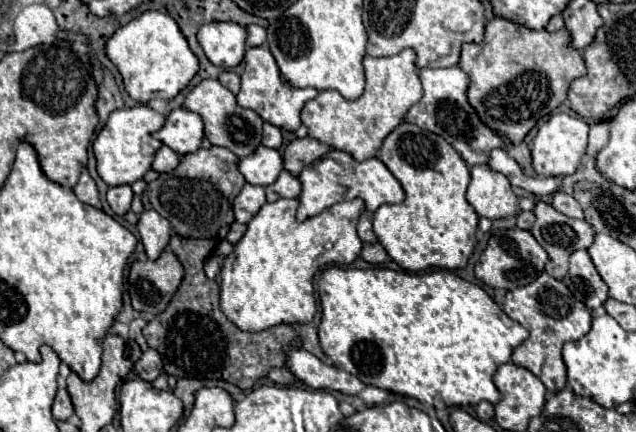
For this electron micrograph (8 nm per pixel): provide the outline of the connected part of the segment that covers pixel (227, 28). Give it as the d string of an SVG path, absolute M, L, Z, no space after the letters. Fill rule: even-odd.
M212 22L196 34L206 58L220 68L234 68L246 52L246 28L234 22Z

